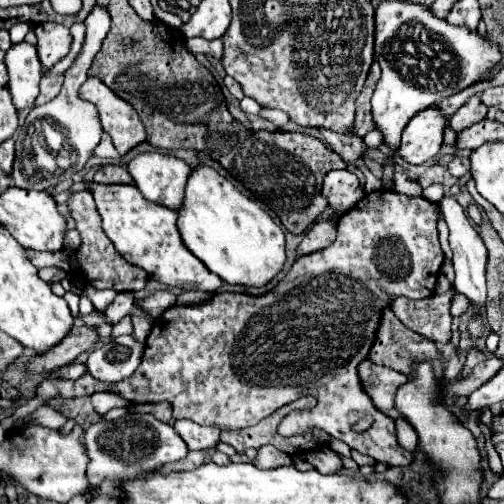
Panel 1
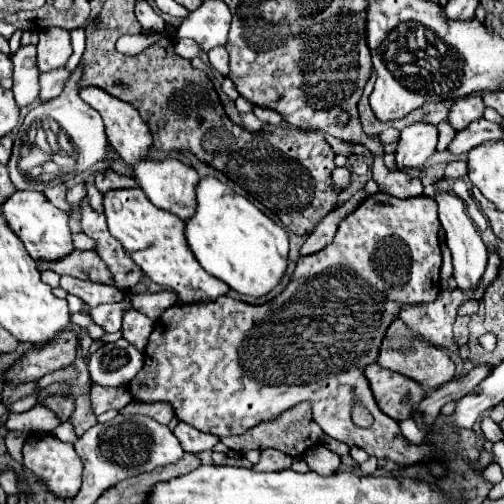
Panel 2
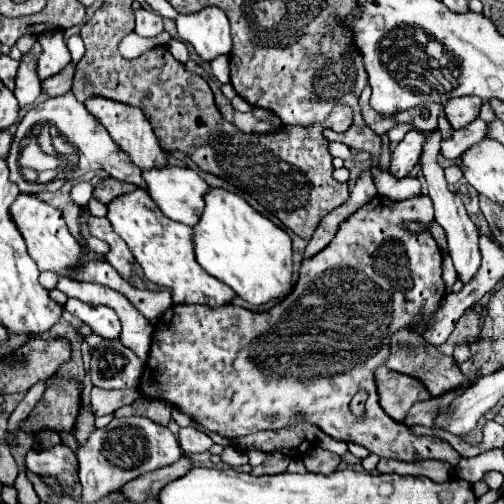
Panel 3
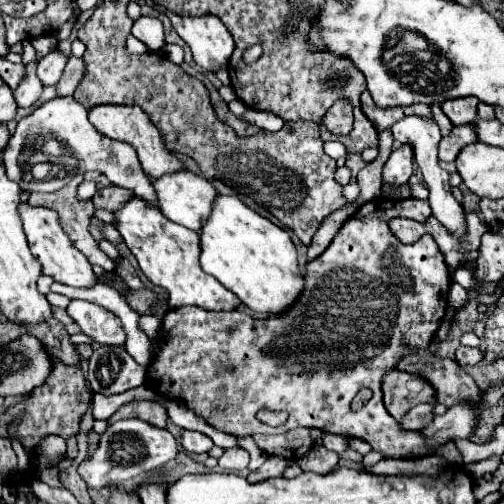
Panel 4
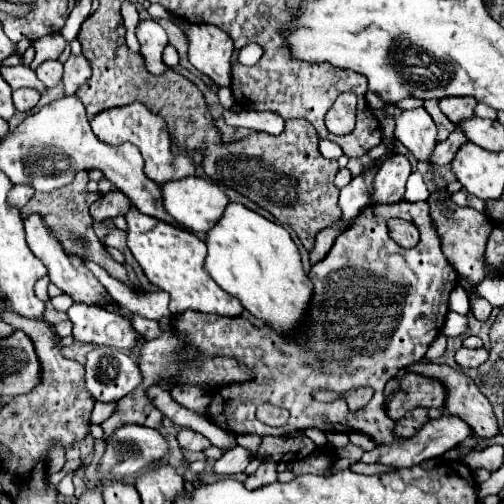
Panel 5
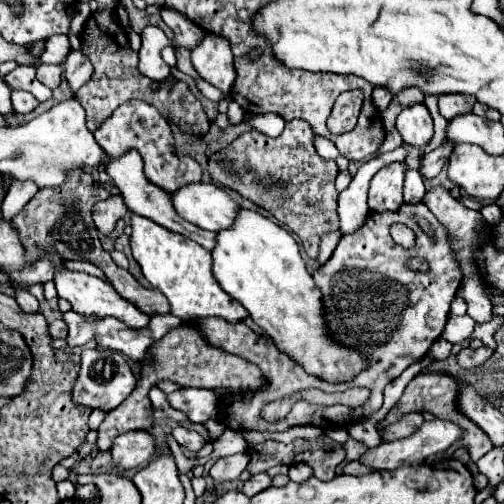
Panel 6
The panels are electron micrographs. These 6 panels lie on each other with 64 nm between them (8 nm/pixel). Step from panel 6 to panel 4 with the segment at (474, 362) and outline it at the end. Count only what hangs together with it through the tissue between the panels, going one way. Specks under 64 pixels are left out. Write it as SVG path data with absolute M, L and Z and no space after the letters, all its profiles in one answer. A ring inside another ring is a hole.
M460 346L456 350L456 362L460 366L466 366L466 364L476 364L478 360L482 360L482 352L478 348L468 348L468 346Z

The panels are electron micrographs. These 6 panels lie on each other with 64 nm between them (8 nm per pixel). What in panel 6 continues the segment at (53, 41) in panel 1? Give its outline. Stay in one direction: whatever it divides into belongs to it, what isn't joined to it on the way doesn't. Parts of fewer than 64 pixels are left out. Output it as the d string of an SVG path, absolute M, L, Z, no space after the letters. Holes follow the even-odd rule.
M44 64L38 66L38 80L48 88L56 88L62 80L62 66L60 64Z

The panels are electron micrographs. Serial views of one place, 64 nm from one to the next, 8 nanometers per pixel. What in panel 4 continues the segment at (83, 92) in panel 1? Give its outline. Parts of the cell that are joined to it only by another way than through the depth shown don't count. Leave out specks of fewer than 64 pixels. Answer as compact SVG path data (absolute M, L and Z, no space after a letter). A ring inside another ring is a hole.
M102 104L102 106L96 106L96 108L88 110L88 116L90 116L92 124L100 132L104 132L104 136L110 136L112 140L120 140L120 142L132 144L132 148L136 148L138 160L142 164L142 170L150 178L160 178L162 174L184 170L184 166L176 160L176 156L170 154L164 148L164 140L162 140L158 128L150 122L150 118L146 116L146 112L142 108L138 108L138 106L114 106L114 104L110 106L110 104Z

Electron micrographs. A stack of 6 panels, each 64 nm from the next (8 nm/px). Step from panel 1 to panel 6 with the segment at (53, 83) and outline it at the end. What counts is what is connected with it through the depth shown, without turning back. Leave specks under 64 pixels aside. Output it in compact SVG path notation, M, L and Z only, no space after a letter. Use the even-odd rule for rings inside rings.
M70 52L64 62L64 68L66 68L68 86L72 92L76 92L92 78L92 62L82 52Z

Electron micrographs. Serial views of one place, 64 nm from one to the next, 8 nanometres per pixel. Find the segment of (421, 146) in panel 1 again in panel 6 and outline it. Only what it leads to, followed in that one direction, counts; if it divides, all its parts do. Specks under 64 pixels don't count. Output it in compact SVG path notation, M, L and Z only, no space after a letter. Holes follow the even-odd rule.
M392 162L374 174L368 192L370 210L384 212L398 210L402 206L402 182L406 170L408 170L406 162Z

